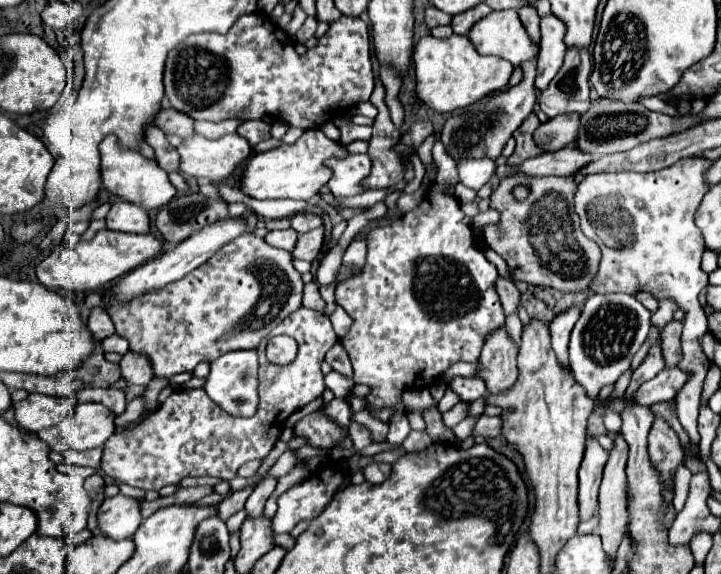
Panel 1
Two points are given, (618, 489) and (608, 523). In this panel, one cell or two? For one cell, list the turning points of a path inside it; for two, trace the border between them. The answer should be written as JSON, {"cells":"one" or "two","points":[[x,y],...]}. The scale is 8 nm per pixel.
{"cells":"one","points":[[608,506]]}

